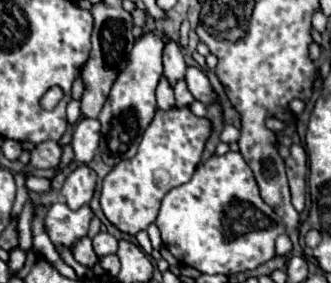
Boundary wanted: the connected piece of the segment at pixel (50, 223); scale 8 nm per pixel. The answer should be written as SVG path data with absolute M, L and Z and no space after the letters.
M56 202L46 212L44 230L54 244L72 248L82 236L86 236L92 218L94 212L88 204L80 210L70 210L66 202Z

